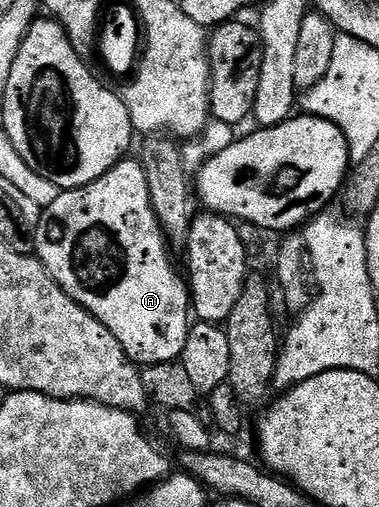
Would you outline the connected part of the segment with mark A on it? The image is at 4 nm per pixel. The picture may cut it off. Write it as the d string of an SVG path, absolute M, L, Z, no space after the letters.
M122 159L106 174L102 174L102 178L98 178L81 188L69 188L61 191L59 198L49 208L43 209L39 215L40 224L38 220L34 228L35 255L46 266L46 270L54 278L54 282L58 282L58 286L62 286L62 290L67 296L83 306L94 318L98 318L98 322L102 322L102 326L106 326L106 330L110 330L110 334L114 334L114 338L118 338L118 342L123 346L124 353L128 355L129 360L137 365L170 364L179 361L182 350L186 346L190 327L190 319L188 320L188 316L190 317L190 289L187 279L181 273L179 276L175 266L172 265L171 254L173 255L173 253L170 251L170 245L152 209L148 176L144 173L144 166L139 159Z

